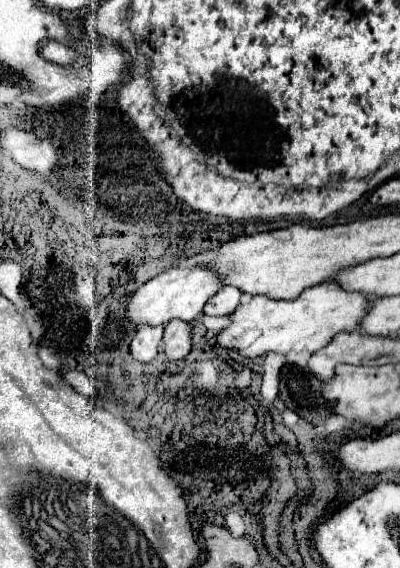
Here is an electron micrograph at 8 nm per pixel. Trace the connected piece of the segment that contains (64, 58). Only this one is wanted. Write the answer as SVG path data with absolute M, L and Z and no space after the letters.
M48 42L48 44L42 48L42 54L44 54L44 58L46 58L48 62L64 64L64 66L72 64L72 62L78 58L76 50L70 48L70 46L66 46L66 44L62 44L62 42Z

